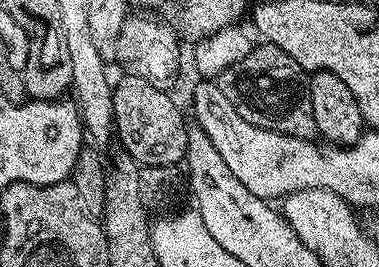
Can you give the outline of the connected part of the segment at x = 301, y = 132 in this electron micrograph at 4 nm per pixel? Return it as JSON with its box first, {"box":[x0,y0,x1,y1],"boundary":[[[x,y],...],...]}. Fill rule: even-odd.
{"box":[215,42,318,139],"boundary":[[[262,42],[254,46],[253,51],[243,57],[243,61],[231,65],[231,69],[218,75],[215,82],[221,88],[223,97],[235,105],[235,113],[239,113],[243,121],[251,121],[251,125],[300,139],[318,138],[315,117],[311,117],[306,72],[294,59],[287,57],[283,49]]]}

